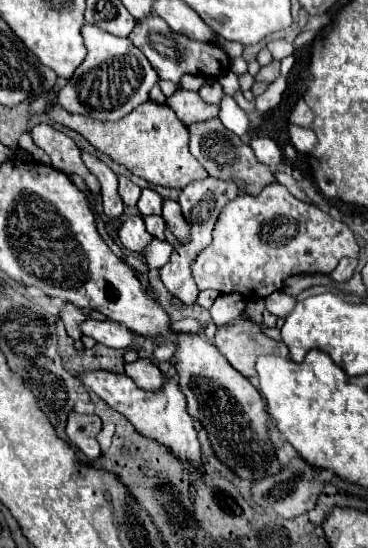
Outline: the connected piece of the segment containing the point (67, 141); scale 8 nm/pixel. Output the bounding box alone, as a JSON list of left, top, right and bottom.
[30,123,100,197]

